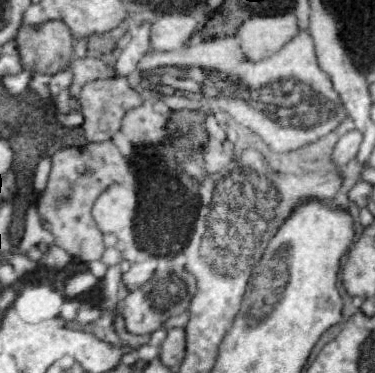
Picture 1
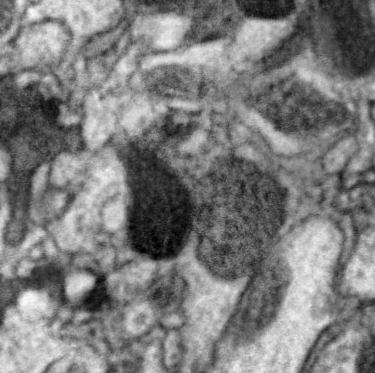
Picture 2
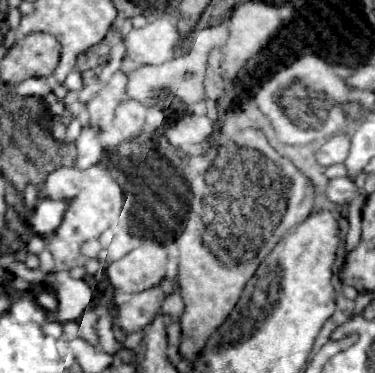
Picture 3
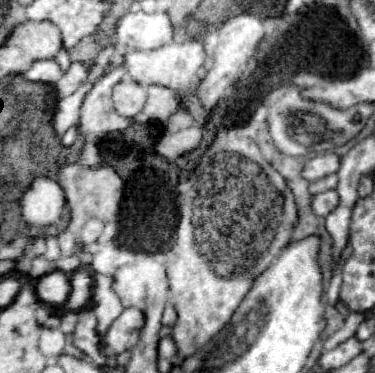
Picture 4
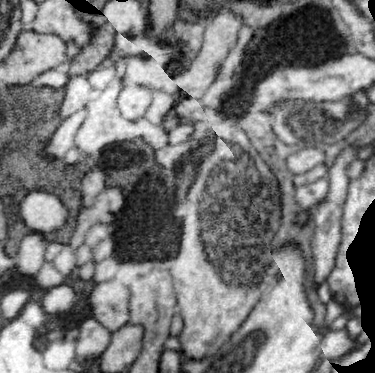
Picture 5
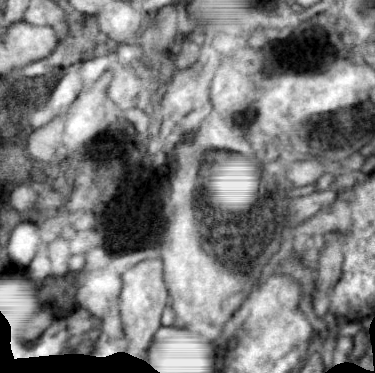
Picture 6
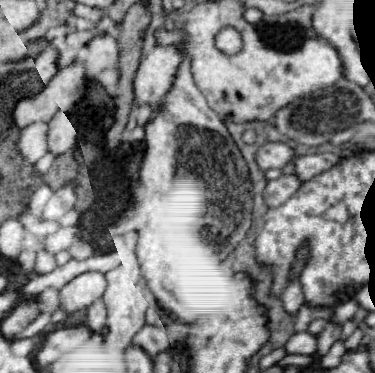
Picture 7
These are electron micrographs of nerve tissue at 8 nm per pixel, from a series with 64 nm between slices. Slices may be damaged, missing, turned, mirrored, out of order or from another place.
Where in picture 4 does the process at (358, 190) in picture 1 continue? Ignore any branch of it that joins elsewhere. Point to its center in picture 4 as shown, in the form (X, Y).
(323, 205)

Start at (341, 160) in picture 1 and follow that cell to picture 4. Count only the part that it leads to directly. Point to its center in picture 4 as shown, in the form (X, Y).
(320, 167)

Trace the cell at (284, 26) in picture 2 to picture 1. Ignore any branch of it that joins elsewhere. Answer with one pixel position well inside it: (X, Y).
(263, 36)

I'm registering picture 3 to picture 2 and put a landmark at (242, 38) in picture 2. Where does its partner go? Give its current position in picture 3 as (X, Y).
(247, 26)

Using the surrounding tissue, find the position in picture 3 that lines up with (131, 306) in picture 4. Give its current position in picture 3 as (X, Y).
(136, 294)

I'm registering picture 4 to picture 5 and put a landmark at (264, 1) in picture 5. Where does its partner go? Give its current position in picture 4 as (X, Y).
(271, 11)

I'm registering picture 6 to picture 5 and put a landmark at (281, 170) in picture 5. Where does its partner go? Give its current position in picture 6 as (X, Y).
(288, 180)

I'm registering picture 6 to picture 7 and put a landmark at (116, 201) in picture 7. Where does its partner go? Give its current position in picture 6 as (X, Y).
(140, 226)

